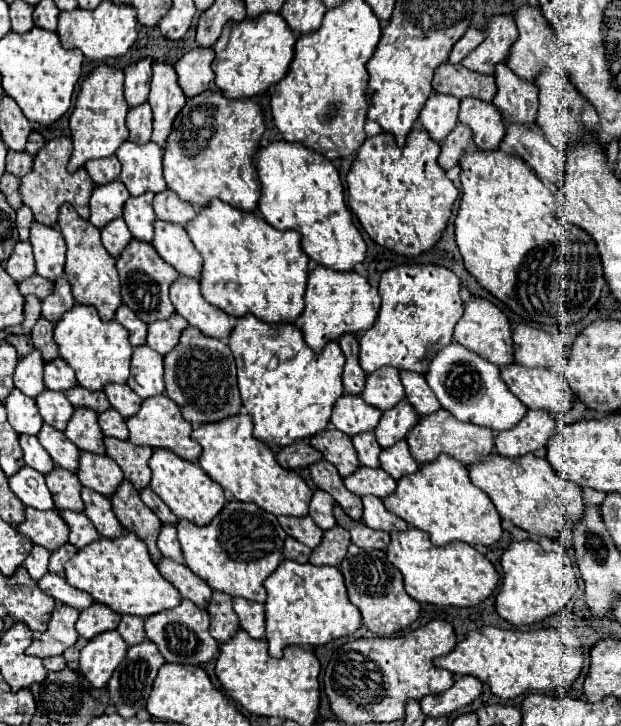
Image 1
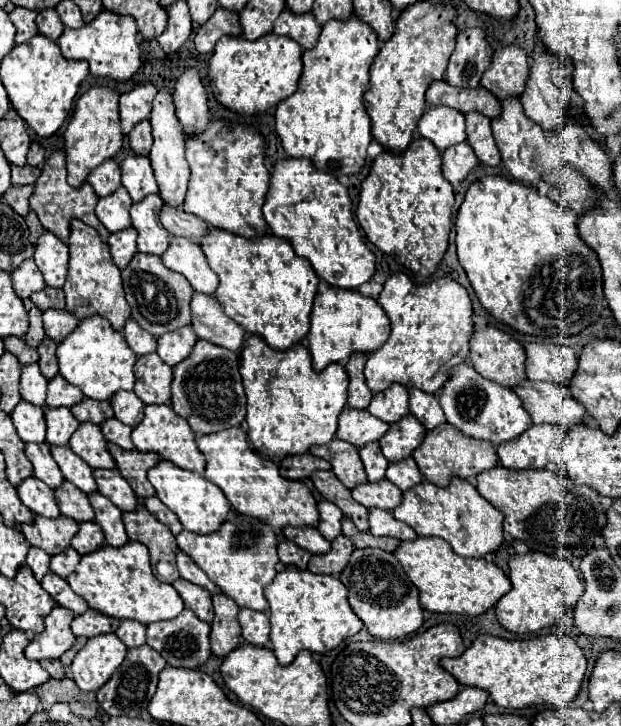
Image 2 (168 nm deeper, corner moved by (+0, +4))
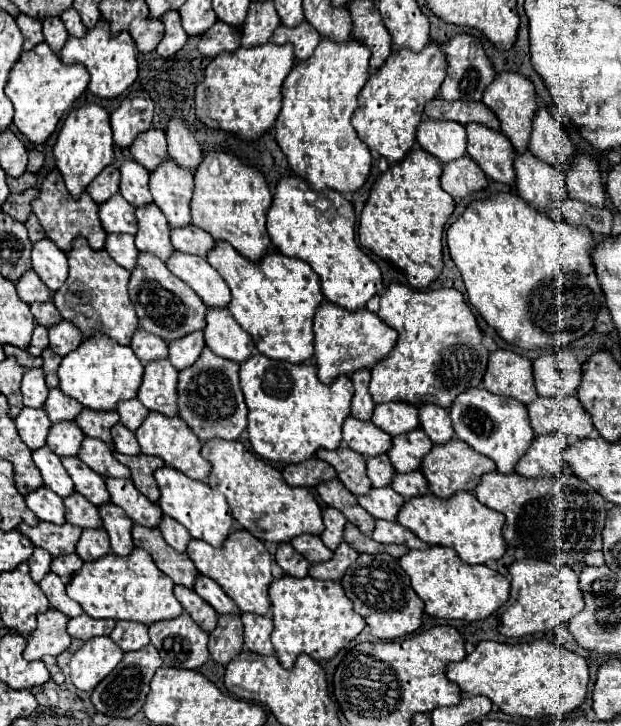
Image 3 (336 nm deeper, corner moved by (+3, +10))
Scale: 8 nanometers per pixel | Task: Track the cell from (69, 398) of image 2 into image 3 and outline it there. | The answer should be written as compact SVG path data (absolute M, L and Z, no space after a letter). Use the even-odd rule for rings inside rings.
M51 389L47 403L45 403L45 411L49 415L49 419L53 423L61 423L61 421L75 421L75 417L81 413L81 403L73 401L71 397L67 399L59 389Z

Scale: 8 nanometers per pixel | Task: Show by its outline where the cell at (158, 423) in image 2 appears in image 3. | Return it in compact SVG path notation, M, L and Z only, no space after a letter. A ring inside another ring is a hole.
M149 413L149 417L143 421L141 429L135 431L135 435L145 455L161 457L169 467L181 471L183 475L197 481L207 481L211 465L201 457L201 443L193 435L193 431L185 425L185 421L181 421L181 417L165 417L161 413Z

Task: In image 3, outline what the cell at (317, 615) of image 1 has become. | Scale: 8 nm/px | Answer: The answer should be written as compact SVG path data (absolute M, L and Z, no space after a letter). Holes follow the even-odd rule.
M281 577L271 583L269 599L275 623L271 643L279 663L285 669L293 669L295 659L301 653L313 657L315 661L333 659L365 627L365 621L353 613L353 603L345 597L343 587L335 581L317 581L313 577Z

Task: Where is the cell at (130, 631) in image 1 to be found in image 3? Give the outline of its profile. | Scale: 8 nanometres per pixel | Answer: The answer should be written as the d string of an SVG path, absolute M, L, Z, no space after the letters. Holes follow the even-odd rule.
M117 621L113 633L109 635L125 653L143 649L149 643L147 627L137 621Z

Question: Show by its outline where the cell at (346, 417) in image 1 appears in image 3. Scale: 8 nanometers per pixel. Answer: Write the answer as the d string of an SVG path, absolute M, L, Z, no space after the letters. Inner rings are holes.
M353 417L345 419L343 443L365 457L375 457L391 449L389 435L381 433L381 429L377 429L371 421L357 421Z

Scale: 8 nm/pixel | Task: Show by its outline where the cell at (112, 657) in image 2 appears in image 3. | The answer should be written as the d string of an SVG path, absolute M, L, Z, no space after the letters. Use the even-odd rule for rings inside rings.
M95 637L71 657L69 679L79 691L91 693L123 659L123 651L109 637Z

